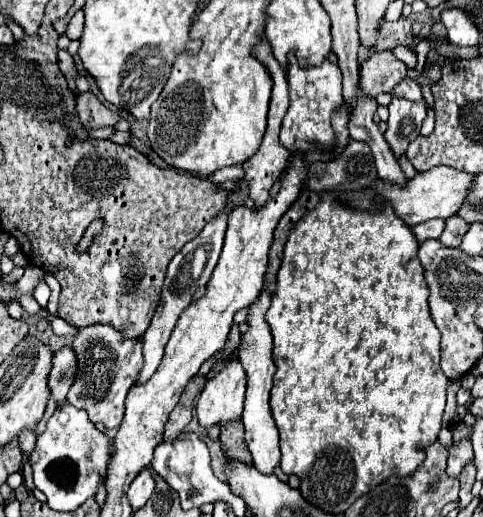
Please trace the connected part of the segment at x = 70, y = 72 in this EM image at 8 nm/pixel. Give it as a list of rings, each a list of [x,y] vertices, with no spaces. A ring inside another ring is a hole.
[[[58,50],[57,59],[59,68],[66,77],[68,86],[75,90],[75,79],[78,75],[77,67],[73,57],[66,50]]]

